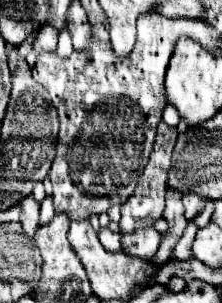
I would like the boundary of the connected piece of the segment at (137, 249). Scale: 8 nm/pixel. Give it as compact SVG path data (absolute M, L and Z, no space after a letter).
M143 228L141 232L125 234L121 244L123 244L125 254L137 256L141 260L151 260L159 250L161 240L163 240L161 232L157 232L155 228Z

